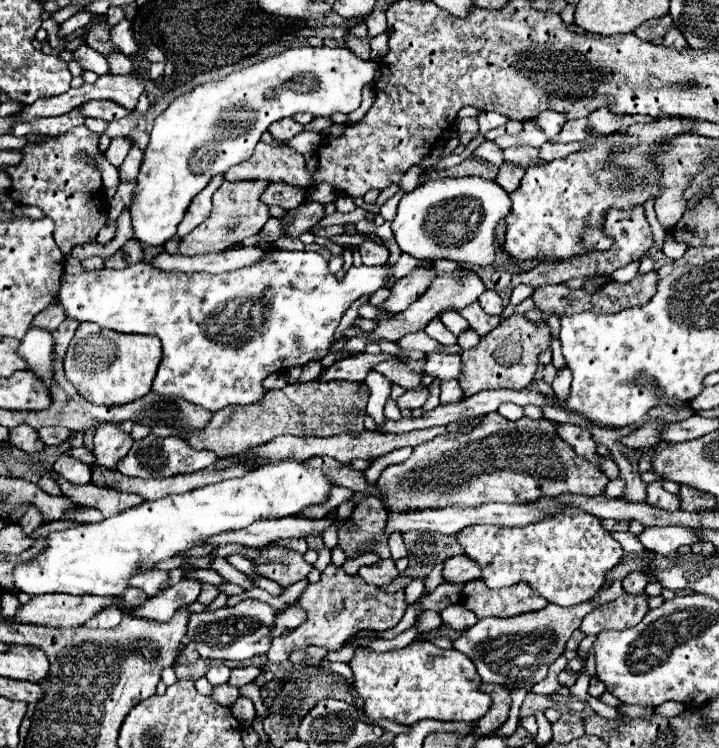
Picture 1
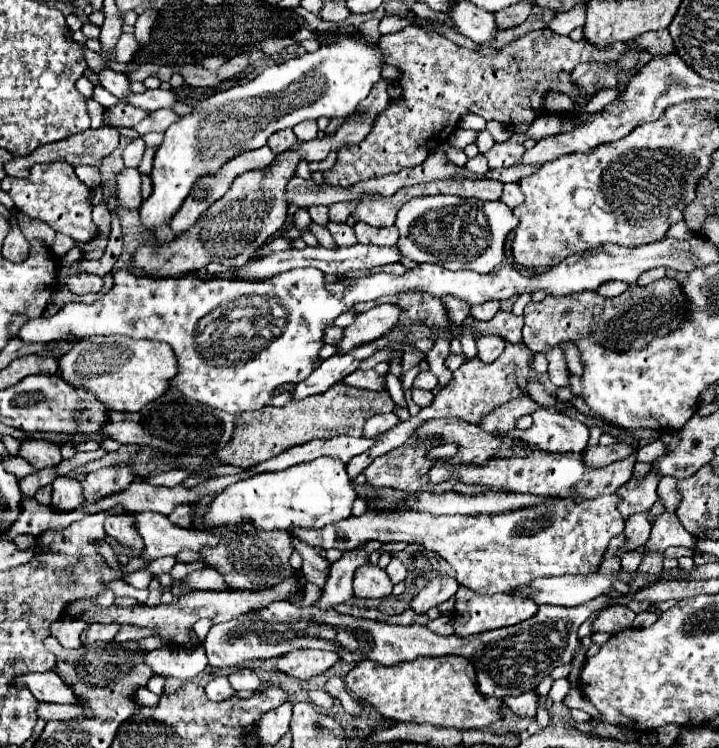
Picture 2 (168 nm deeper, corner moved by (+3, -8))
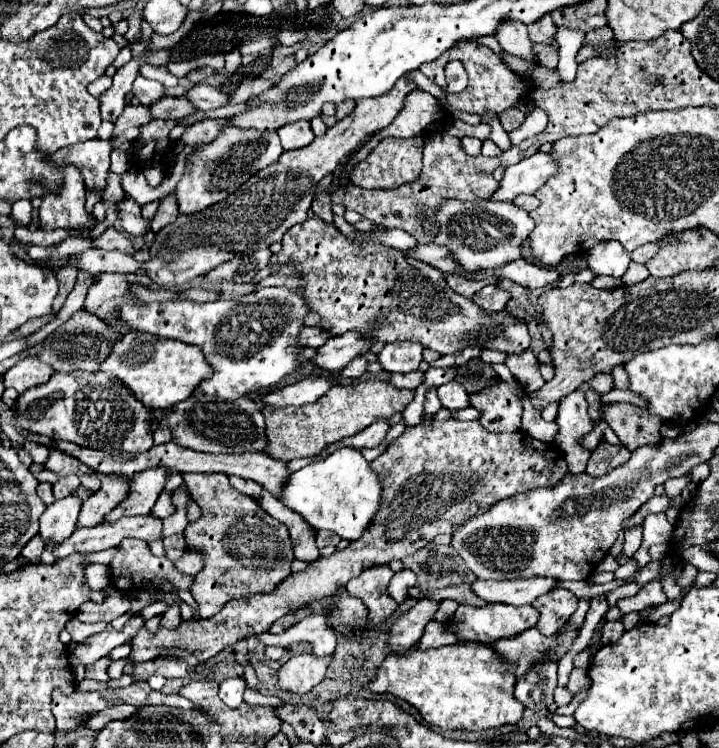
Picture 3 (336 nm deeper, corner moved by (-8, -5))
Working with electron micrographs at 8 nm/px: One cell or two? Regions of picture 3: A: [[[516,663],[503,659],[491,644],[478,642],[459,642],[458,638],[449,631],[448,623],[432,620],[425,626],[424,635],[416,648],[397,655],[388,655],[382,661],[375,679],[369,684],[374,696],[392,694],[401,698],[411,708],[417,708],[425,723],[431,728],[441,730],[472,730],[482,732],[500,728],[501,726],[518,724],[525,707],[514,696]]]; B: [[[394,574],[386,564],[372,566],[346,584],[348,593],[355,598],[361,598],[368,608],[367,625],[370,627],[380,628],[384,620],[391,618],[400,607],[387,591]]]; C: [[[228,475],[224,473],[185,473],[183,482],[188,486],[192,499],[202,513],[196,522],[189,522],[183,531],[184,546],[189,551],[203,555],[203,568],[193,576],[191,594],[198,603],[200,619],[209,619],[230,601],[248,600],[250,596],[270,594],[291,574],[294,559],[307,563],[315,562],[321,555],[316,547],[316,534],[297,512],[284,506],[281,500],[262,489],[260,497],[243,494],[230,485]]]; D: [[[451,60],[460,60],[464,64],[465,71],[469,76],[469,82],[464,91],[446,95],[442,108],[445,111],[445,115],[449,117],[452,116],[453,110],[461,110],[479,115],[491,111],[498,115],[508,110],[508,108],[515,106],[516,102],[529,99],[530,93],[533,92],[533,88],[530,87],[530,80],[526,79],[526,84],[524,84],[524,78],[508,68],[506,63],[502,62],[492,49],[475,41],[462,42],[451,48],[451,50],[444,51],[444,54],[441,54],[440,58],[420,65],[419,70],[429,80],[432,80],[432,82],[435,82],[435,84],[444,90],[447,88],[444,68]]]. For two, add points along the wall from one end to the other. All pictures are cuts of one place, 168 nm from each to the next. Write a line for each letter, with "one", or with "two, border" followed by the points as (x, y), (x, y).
A: two, border (458, 642), (428, 649), (416, 648)
B: one
C: two, border (257, 499), (258, 503), (266, 511), (287, 528), (292, 555), (295, 558)
D: one

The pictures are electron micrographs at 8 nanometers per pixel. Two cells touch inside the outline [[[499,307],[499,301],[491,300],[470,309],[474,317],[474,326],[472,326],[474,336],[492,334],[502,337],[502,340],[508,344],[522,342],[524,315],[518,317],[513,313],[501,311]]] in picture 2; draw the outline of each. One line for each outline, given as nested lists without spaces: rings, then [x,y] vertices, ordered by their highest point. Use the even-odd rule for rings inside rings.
[[[491,300],[485,303],[480,303],[475,305],[473,308],[470,309],[474,320],[478,321],[489,321],[494,315],[500,311],[500,304],[499,301]]]
[[[498,311],[489,321],[474,320],[472,332],[474,336],[493,336],[502,337],[502,340],[508,344],[517,344],[522,342],[522,330],[524,326],[524,315],[517,316],[507,311]]]

